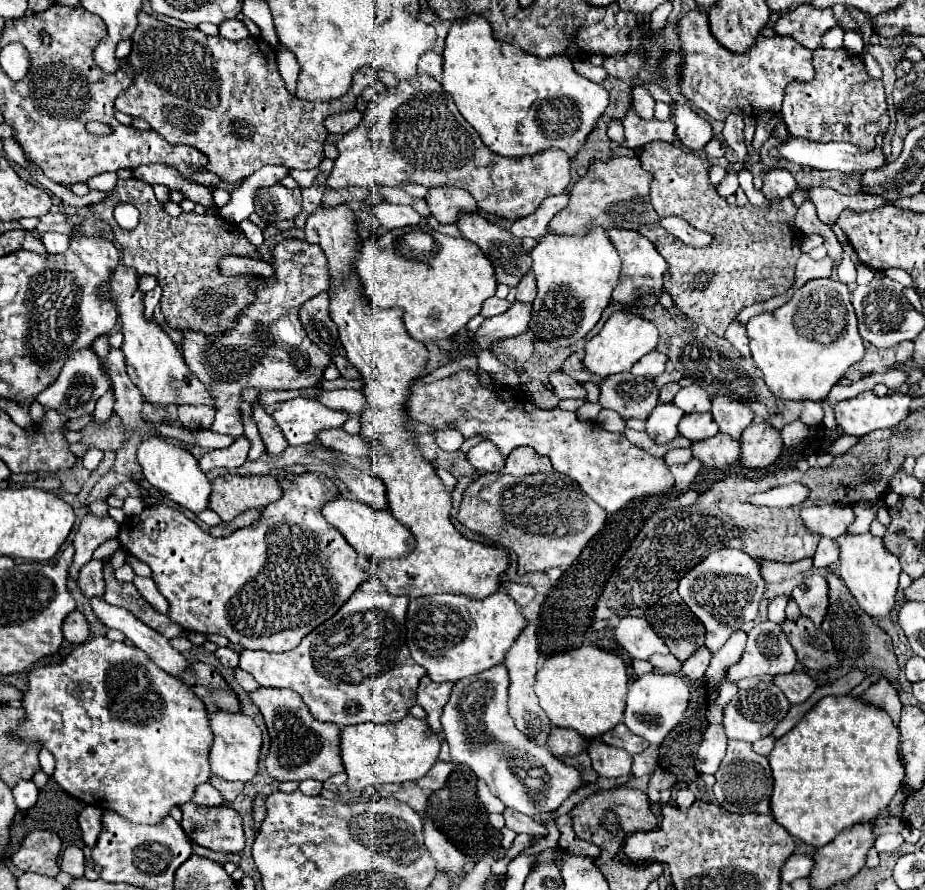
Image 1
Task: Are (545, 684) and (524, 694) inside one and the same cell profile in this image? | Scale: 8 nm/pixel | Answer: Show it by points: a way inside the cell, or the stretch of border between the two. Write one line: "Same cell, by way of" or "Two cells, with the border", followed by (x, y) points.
Two cells, with the border (541, 663), (539, 671), (535, 676), (533, 688), (540, 700), (540, 707), (546, 712), (553, 726)

